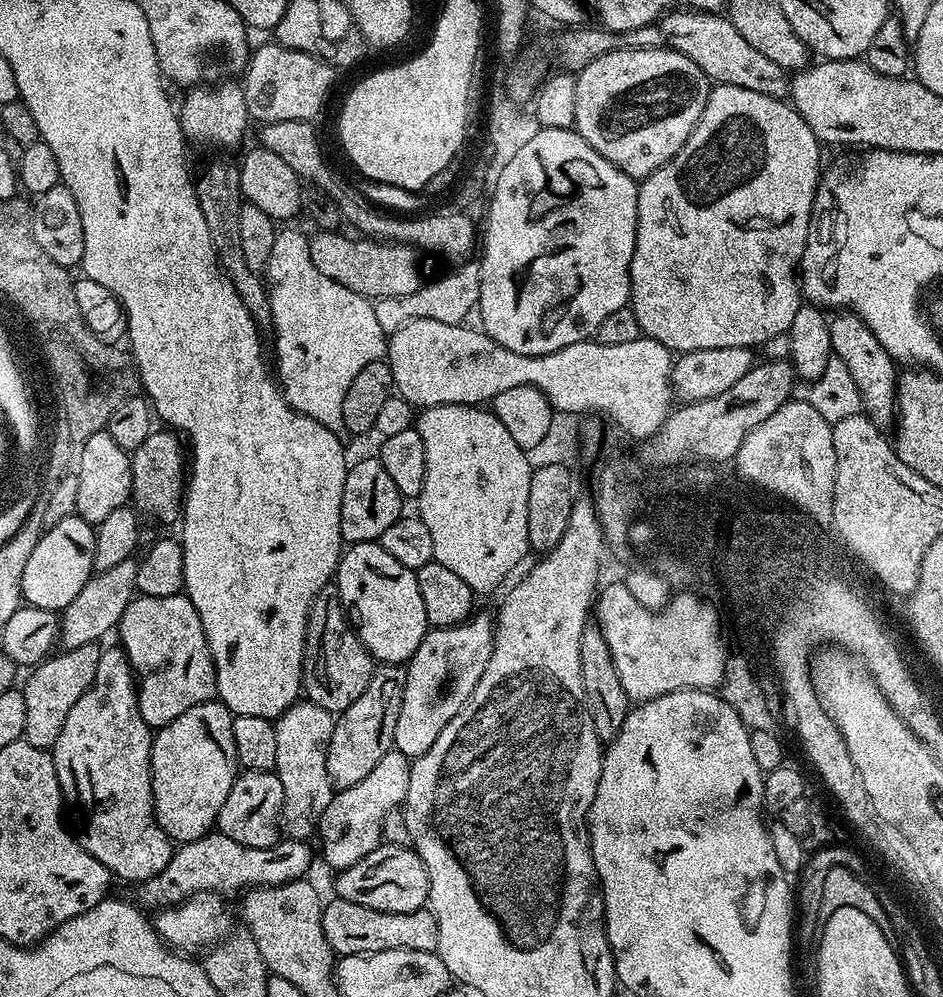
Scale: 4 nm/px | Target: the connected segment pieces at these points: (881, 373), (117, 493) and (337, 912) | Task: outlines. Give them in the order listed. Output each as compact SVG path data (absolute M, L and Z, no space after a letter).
M851 310L833 315L828 329L833 353L842 362L846 362L846 370L850 370L850 378L854 378L858 386L863 411L873 423L879 426L886 426L888 423L891 425L896 414L897 361L893 360L882 342L878 342L878 338L868 329L863 318Z
M106 430L90 434L78 448L79 454L80 461L74 464L74 475L78 478L76 515L95 526L113 510L125 507L132 500L132 457Z
M339 898L323 905L322 930L326 934L326 942L331 946L337 957L362 956L370 952L381 952L382 950L426 950L435 952L438 946L438 922L434 914L427 907L419 908L406 914L390 914L370 910L366 906L358 906L354 902L346 902Z

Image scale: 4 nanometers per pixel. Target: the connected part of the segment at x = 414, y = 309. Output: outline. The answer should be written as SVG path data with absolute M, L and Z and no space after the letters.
M470 258L457 265L456 270L420 288L408 295L395 295L394 298L378 298L374 303L376 319L382 330L391 336L406 322L418 318L433 318L447 324L463 323L466 316L479 305L481 294L481 264L479 259Z

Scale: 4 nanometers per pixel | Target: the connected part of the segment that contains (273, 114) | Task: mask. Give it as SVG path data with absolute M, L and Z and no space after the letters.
M275 42L262 45L257 52L255 49L249 55L248 66L242 73L242 87L249 117L253 121L260 120L261 125L291 120L315 121L315 116L323 110L324 103L328 100L328 91L332 88L332 72L334 73L333 65L325 64L324 61L305 52L290 50Z

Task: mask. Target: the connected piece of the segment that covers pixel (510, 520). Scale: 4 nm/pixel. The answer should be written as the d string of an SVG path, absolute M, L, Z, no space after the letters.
M443 404L423 409L417 416L420 417L414 420L414 426L418 434L422 434L422 446L426 446L426 474L418 497L418 503L420 503L418 515L422 522L426 522L426 530L430 530L430 539L434 541L432 558L442 566L448 567L453 574L458 574L458 578L462 578L462 582L466 582L466 586L470 586L473 593L492 592L507 578L508 572L514 571L519 566L520 559L530 552L526 530L526 510L530 502L533 461L528 461L529 453L520 448L518 442L514 442L514 438L510 438L510 430L506 430L506 426L502 426L502 422L498 422L496 415L487 407L471 404Z

